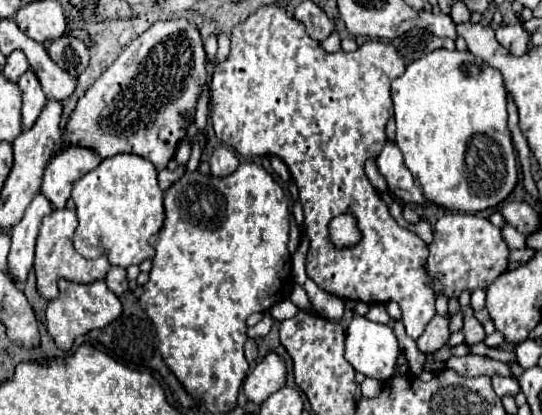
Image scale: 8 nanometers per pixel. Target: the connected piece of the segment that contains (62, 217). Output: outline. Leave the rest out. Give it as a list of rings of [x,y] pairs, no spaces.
[[[54,210],[52,214],[48,214],[42,222],[38,240],[36,240],[36,258],[34,258],[34,272],[36,272],[36,286],[42,298],[52,300],[58,294],[58,280],[70,280],[70,282],[78,282],[78,284],[90,284],[96,280],[104,280],[108,270],[110,270],[110,262],[108,258],[98,258],[98,260],[86,260],[84,256],[80,256],[74,246],[72,246],[72,236],[76,230],[76,212],[74,210]]]

